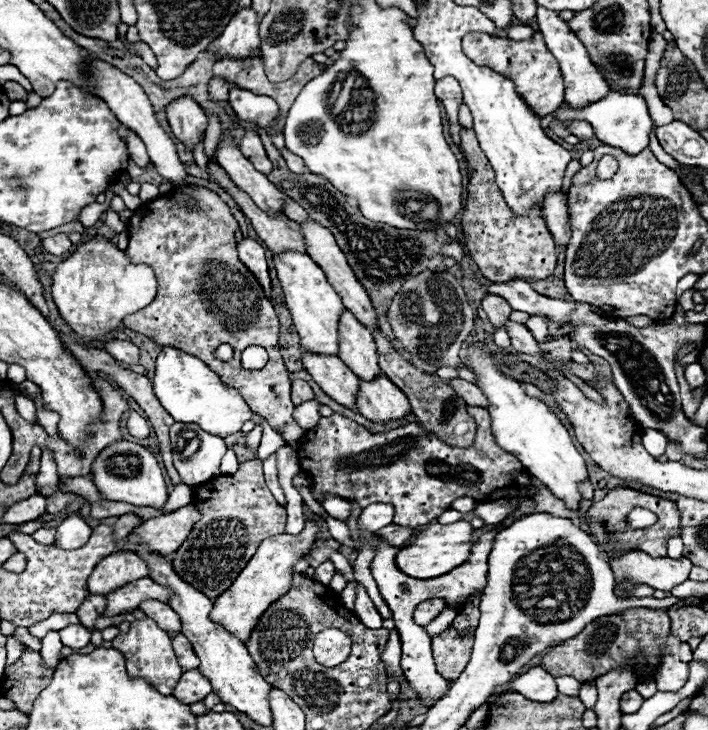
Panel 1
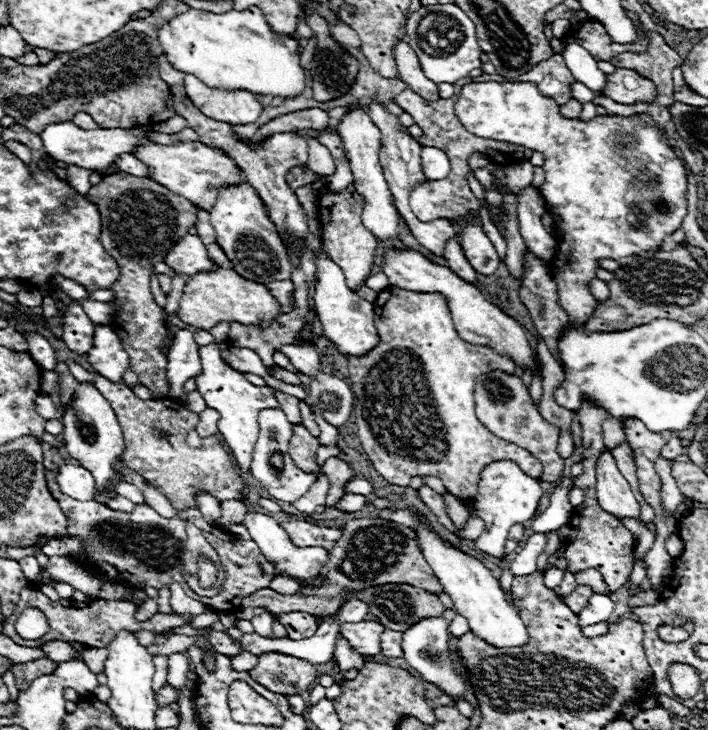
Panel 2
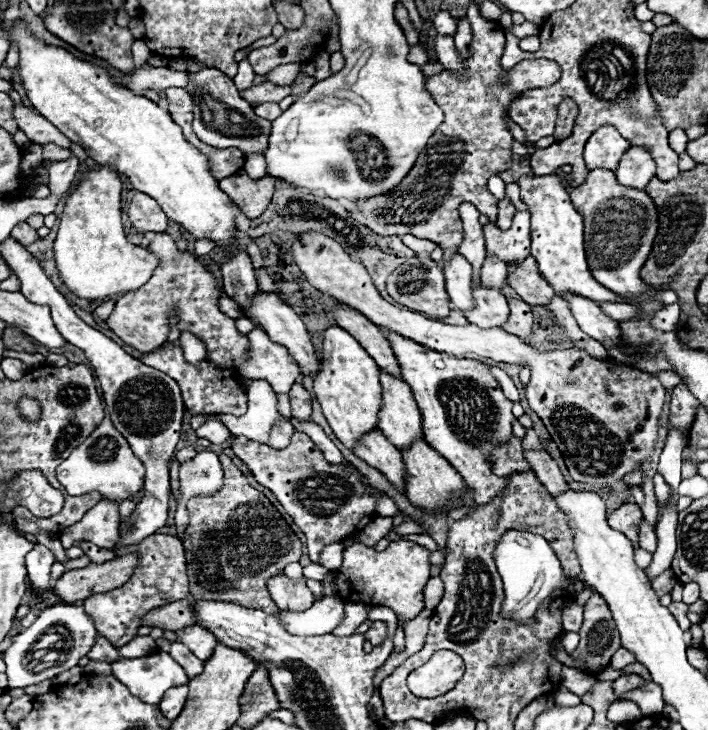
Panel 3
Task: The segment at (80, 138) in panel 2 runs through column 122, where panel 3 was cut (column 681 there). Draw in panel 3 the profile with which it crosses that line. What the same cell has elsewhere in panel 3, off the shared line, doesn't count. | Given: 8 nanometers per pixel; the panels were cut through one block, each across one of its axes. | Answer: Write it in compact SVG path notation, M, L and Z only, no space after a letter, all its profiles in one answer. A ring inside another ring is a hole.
M676 128L676 130L670 132L670 146L672 146L672 150L682 154L682 152L686 152L686 144L688 144L688 138L686 138L682 128Z

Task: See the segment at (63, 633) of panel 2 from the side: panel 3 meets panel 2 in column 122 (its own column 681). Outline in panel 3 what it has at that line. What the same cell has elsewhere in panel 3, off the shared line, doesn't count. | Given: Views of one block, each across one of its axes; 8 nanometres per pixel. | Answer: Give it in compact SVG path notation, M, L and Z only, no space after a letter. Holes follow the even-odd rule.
M672 602L670 606L670 612L672 612L672 616L676 618L676 622L680 624L680 628L682 630L690 630L690 620L688 620L688 616L686 616L686 612L688 612L688 606L684 604L684 602Z

